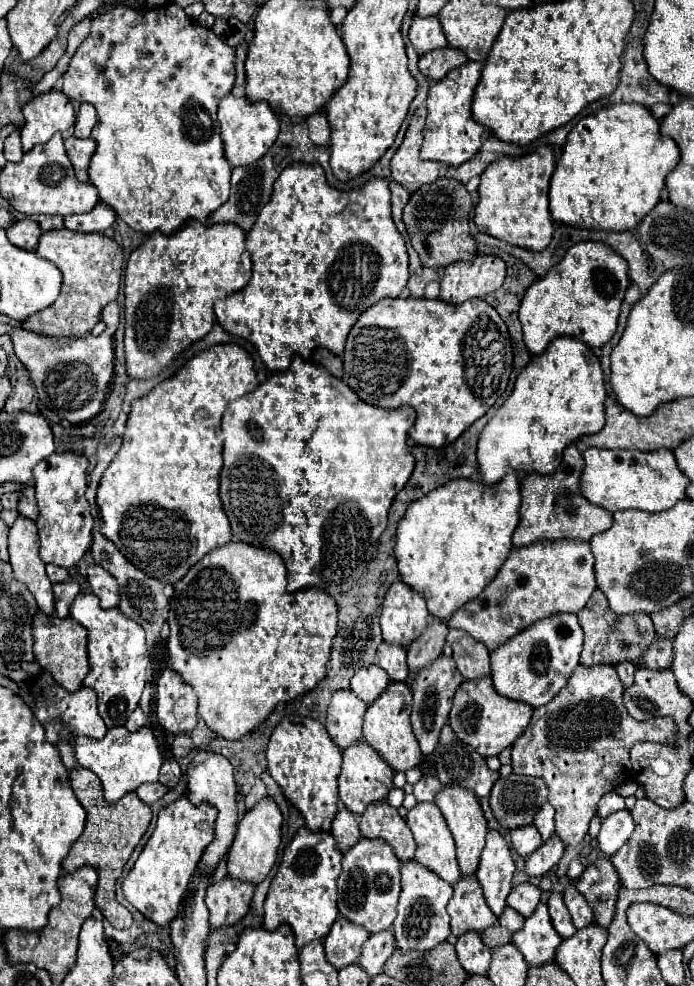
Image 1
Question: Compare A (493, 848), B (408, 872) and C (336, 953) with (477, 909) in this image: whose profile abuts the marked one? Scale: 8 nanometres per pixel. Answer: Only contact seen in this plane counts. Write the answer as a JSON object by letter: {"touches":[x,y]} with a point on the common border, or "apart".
{"A":{"touches":[484,895]},"B":{"touches":[448,913]},"C":"apart"}

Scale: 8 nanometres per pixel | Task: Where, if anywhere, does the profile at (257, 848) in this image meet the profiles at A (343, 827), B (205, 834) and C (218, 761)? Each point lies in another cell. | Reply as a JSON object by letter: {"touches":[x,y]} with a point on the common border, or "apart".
{"A":"apart","B":"apart","C":{"touches":[234,836]}}

